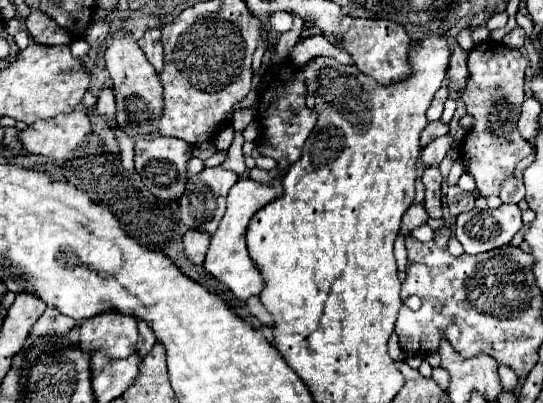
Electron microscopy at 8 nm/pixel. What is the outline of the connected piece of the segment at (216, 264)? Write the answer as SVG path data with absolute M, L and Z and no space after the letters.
M281 177L273 179L271 183L255 183L251 179L239 179L233 189L227 195L227 211L217 227L217 231L211 237L211 245L205 257L203 267L207 269L207 273L211 273L215 279L219 279L223 285L227 285L241 301L247 301L253 295L259 295L263 289L263 279L259 269L255 267L255 263L251 261L249 253L247 253L247 245L245 245L245 233L247 233L247 225L251 221L251 217L263 209L267 203L275 201L277 197L283 195L281 189Z

